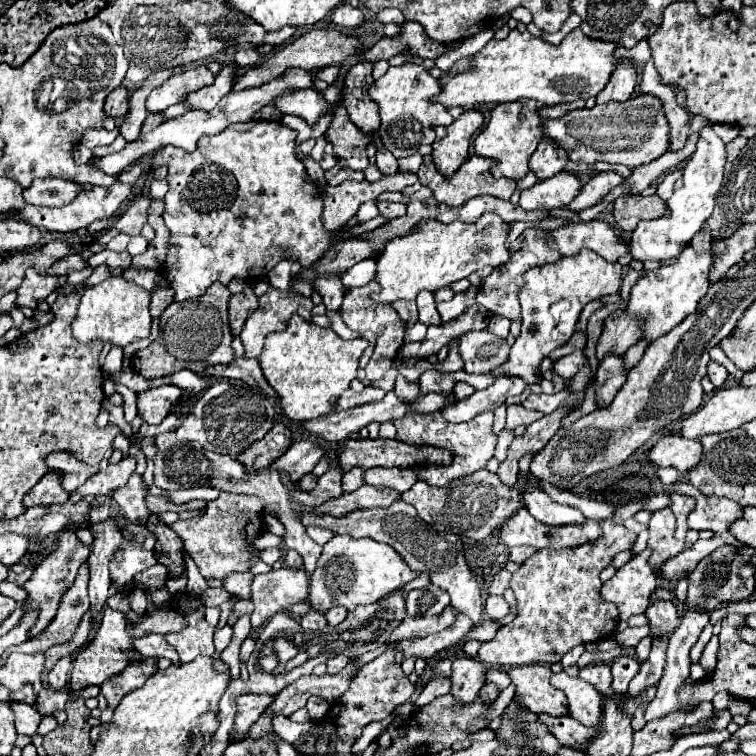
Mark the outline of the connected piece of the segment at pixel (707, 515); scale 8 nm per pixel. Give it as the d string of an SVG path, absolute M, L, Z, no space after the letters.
M673 483L675 493L681 495L689 495L697 501L695 511L689 515L687 523L689 529L709 529L713 533L725 533L727 527L741 517L741 505L737 505L737 501L729 501L727 497L703 497L703 493L699 489L695 489L691 483Z

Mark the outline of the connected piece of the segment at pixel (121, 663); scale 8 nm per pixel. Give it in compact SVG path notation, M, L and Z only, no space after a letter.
M105 607L97 635L89 641L89 645L85 645L75 655L69 687L75 689L75 691L87 689L91 685L101 687L109 677L115 677L117 671L125 669L125 665L129 665L129 655L127 655L129 649L135 649L135 647L133 647L133 637L129 637L129 633L127 633L127 621L125 621L123 613Z

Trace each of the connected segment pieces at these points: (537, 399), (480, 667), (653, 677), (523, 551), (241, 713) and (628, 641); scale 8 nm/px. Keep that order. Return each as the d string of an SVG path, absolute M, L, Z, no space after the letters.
M565 387L561 393L553 393L553 395L543 395L543 393L541 395L529 395L525 401L521 401L521 405L547 415L547 413L553 413L567 397L569 397L569 389Z
M455 659L453 661L453 671L451 671L451 691L457 701L473 703L485 677L487 669L479 659Z
M657 637L651 645L651 655L649 655L649 661L641 663L641 669L639 673L635 675L635 679L629 683L629 695L631 697L639 697L649 685L657 685L661 675L663 675L663 669L665 669L665 649L667 649L667 641L669 637Z
M513 547L511 549L511 561L515 561L515 563L523 563L525 559L529 559L531 555L535 553L535 549L533 547Z
M245 693L237 697L237 717L235 717L235 725L233 731L237 735L245 735L249 731L249 727L263 715L263 711L273 703L271 695L253 695L253 693Z
M650 625L641 627L628 627L617 634L611 634L607 638L614 638L622 647L635 647L644 637L650 633Z

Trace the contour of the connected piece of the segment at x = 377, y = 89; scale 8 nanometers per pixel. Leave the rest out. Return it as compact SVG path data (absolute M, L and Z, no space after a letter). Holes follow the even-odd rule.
M407 63L399 67L389 67L389 71L381 79L377 79L369 89L371 99L379 105L379 115L381 115L379 135L383 147L391 151L397 159L415 155L421 145L431 145L435 141L433 129L437 125L449 125L453 121L447 107L433 101L433 97L441 93L441 87L437 79L429 79L429 77L431 77L429 71L423 69L421 65ZM409 77L417 77L417 79L409 79Z

